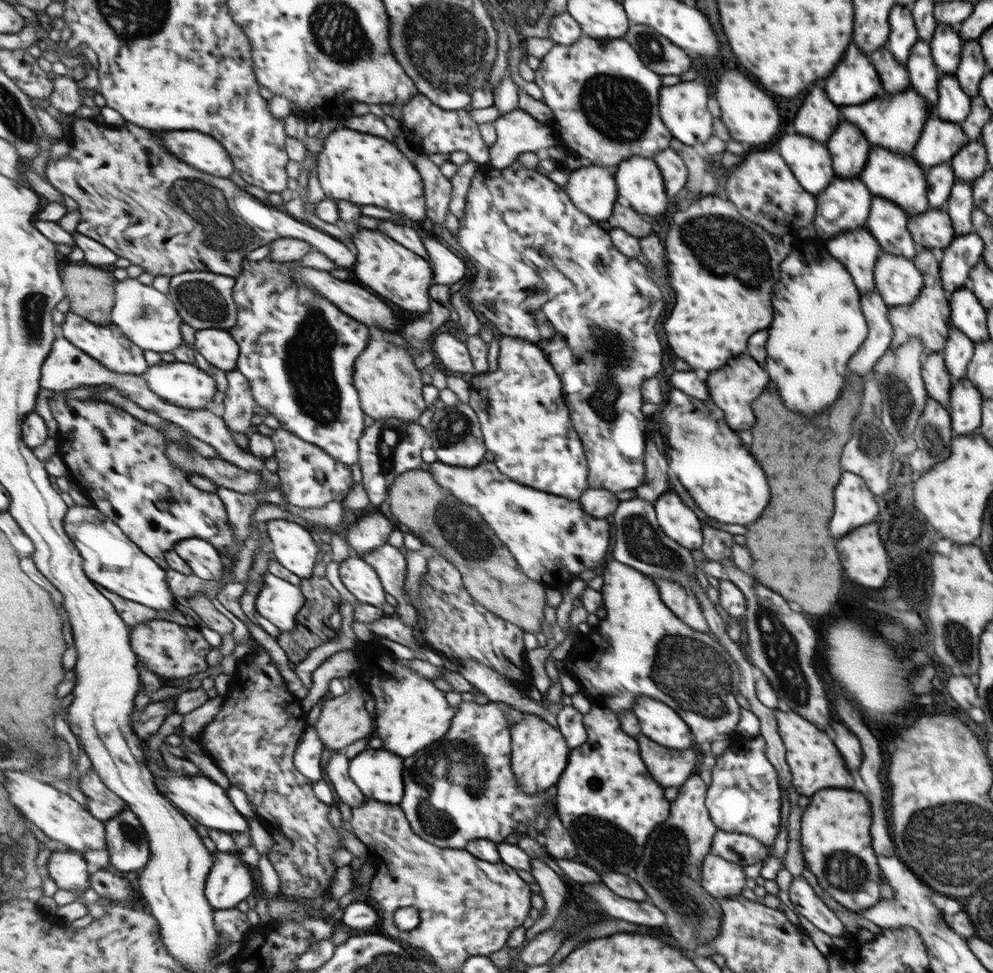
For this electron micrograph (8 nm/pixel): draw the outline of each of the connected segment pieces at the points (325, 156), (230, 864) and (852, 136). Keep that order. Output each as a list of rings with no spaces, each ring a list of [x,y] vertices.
[[[343,127],[325,138],[317,161],[318,180],[326,198],[348,200],[360,206],[381,206],[412,221],[427,220],[424,178],[415,161],[393,142]]]
[[[215,852],[214,868],[206,884],[206,895],[215,909],[235,909],[253,894],[255,882],[237,852]]]
[[[841,122],[829,136],[827,148],[831,148],[832,168],[835,177],[857,177],[869,159],[869,144],[849,122]]]

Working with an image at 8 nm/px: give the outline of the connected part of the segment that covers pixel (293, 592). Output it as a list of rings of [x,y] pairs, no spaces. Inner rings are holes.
[[[270,572],[264,576],[264,587],[256,600],[257,610],[283,632],[293,632],[297,615],[307,606],[300,586],[295,586]]]

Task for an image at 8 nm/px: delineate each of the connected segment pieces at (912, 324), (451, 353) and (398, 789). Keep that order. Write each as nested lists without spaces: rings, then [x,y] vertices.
[[[917,249],[916,256],[911,260],[914,262],[915,268],[923,272],[923,290],[920,291],[914,302],[907,305],[905,310],[898,306],[889,307],[887,320],[893,327],[893,336],[885,353],[905,343],[907,339],[917,337],[925,346],[923,350],[923,356],[925,356],[932,352],[941,352],[946,347],[949,306],[945,300],[945,291],[939,282],[939,264],[935,260],[935,256],[931,254],[931,249]]]
[[[439,332],[435,338],[435,354],[441,366],[453,372],[471,372],[474,368],[467,343],[457,340],[453,334]]]
[[[365,750],[350,760],[350,776],[367,798],[401,805],[405,794],[403,762],[389,750]]]

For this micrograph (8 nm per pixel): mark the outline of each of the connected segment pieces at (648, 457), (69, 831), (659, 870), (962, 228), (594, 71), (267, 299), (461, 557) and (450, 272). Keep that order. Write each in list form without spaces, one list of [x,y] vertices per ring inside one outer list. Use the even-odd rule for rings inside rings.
[[[651,434],[647,435],[647,440],[645,440],[645,460],[643,462],[645,462],[645,482],[633,491],[638,499],[653,504],[654,500],[668,488],[669,468],[666,456],[657,451]]]
[[[5,771],[4,785],[9,791],[9,800],[19,812],[35,824],[50,839],[68,846],[69,850],[108,850],[106,823],[73,800],[65,789],[55,784],[46,784],[29,773]]]
[[[697,772],[687,777],[687,782],[679,786],[675,802],[675,812],[671,812],[671,820],[659,824],[655,832],[651,832],[651,840],[647,842],[647,848],[643,848],[643,860],[639,862],[639,868],[635,868],[635,880],[641,884],[647,880],[647,886],[651,886],[651,866],[653,866],[653,890],[662,890],[664,894],[651,894],[651,904],[661,909],[664,916],[664,924],[667,924],[667,932],[679,940],[679,948],[683,950],[695,950],[701,944],[712,942],[718,936],[722,924],[722,910],[719,910],[717,902],[700,883],[702,879],[701,868],[703,860],[712,846],[715,832],[714,821],[710,813],[705,810],[705,790],[707,786],[699,780]]]
[[[954,181],[943,209],[951,219],[955,237],[973,233],[970,216],[974,208],[970,183]]]
[[[585,34],[573,44],[556,44],[541,59],[534,82],[542,89],[543,101],[554,110],[556,122],[553,127],[558,142],[569,154],[583,156],[591,165],[615,167],[633,156],[651,159],[669,146],[672,134],[657,112],[659,74],[645,68],[633,47],[623,38],[599,42]]]
[[[265,258],[259,262],[250,262],[247,259],[243,266],[243,273],[241,276],[236,276],[237,283],[233,296],[238,306],[237,325],[228,331],[235,337],[235,340],[238,341],[241,348],[238,370],[250,380],[257,404],[266,408],[270,414],[276,417],[281,427],[302,437],[303,440],[311,441],[313,444],[319,445],[339,462],[351,466],[351,464],[360,462],[360,439],[366,431],[366,412],[363,410],[359,392],[357,392],[357,388],[355,388],[354,374],[358,358],[362,356],[366,348],[370,346],[370,338],[372,337],[373,329],[371,328],[371,330],[369,330],[365,324],[355,321],[354,317],[348,316],[343,312],[343,309],[340,309],[322,294],[315,293],[315,290],[304,289],[303,286],[295,284],[295,282],[291,280],[291,273],[297,271],[297,269],[301,269],[301,265],[297,261],[281,264],[276,261],[269,262]]]
[[[413,470],[413,472],[400,474],[390,488],[385,509],[396,522],[400,523],[401,527],[425,540],[436,550],[437,554],[447,557],[460,568],[466,589],[475,600],[479,601],[479,604],[486,606],[501,618],[524,628],[526,632],[541,632],[545,608],[547,608],[547,592],[545,592],[547,586],[531,580],[514,557],[514,553],[490,529],[488,521],[481,516],[481,513],[476,508],[461,502],[456,496],[449,494],[434,479],[430,470],[427,472]]]
[[[425,238],[425,246],[431,254],[431,260],[435,264],[435,282],[437,284],[455,284],[459,280],[467,279],[467,260],[458,251],[451,252],[441,242],[433,238]],[[463,256],[463,258],[459,258]]]

